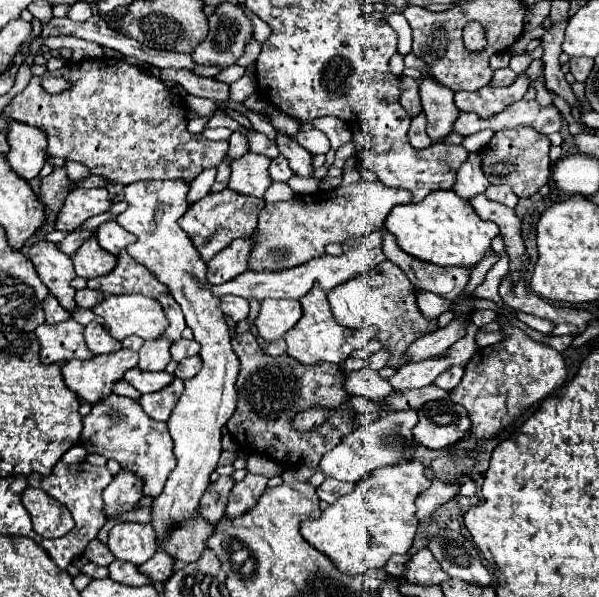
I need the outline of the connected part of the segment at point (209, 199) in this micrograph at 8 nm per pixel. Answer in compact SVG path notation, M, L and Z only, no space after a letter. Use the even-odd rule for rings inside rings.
M226 188L222 192L210 192L206 194L206 198L190 204L188 212L180 218L180 226L190 236L202 260L208 262L216 252L226 248L234 238L250 236L256 230L256 222L258 222L258 214L262 206L264 206L264 200L236 194L234 190Z

